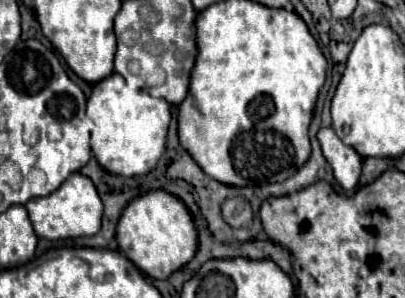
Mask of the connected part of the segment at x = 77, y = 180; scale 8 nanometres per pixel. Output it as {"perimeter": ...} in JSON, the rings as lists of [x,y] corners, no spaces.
{"perimeter":[[[72,173],[54,193],[30,199],[26,203],[26,209],[30,213],[30,221],[34,225],[34,231],[38,237],[44,239],[66,239],[66,237],[84,237],[94,235],[100,229],[102,219],[102,201],[98,197],[98,191],[94,183],[82,175]]]}

